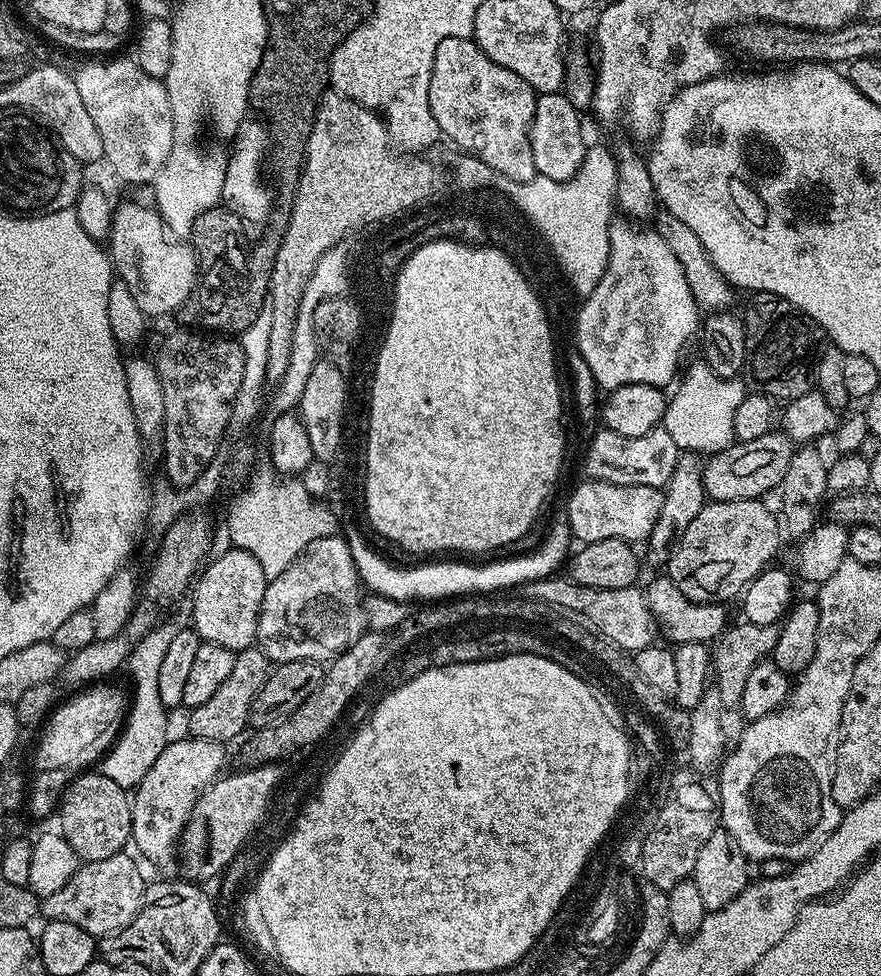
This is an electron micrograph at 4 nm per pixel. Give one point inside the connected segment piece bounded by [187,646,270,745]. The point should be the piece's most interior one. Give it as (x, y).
(223, 716)

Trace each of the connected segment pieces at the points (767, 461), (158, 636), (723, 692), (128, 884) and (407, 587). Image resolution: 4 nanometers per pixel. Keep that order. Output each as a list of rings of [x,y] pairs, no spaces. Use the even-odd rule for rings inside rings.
[[[773,430],[754,438],[754,442],[733,442],[721,452],[713,452],[703,461],[701,481],[709,501],[742,502],[767,497],[767,492],[779,489],[790,467],[794,442],[783,431]]]
[[[190,598],[179,601],[170,611],[168,618],[157,623],[148,631],[134,648],[126,665],[134,682],[134,700],[130,702],[123,725],[122,736],[100,766],[104,776],[116,782],[118,786],[132,790],[140,784],[146,772],[150,770],[157,756],[161,754],[169,741],[168,710],[164,707],[158,691],[158,673],[162,668],[163,657],[170,650],[170,643],[178,638],[178,634],[191,627],[193,602]]]
[[[747,622],[733,623],[720,633],[712,652],[712,670],[714,673],[714,692],[720,698],[720,729],[725,741],[735,742],[740,739],[746,727],[746,717],[741,711],[742,693],[746,691],[746,678],[750,678],[750,670],[762,660],[769,659],[778,642],[780,624],[758,626]]]
[[[123,851],[110,858],[81,863],[74,878],[70,878],[70,882],[66,882],[62,890],[43,897],[43,915],[46,914],[48,920],[74,922],[74,926],[82,926],[86,934],[97,938],[113,936],[130,926],[130,922],[145,905],[146,879],[144,880],[139,866],[136,865],[137,857],[128,855],[127,851]]]
[[[567,515],[560,517],[548,528],[544,541],[529,556],[512,555],[507,558],[492,558],[489,564],[463,564],[460,558],[436,558],[433,564],[417,562],[408,567],[385,558],[372,548],[369,537],[363,536],[358,529],[352,528],[343,533],[344,541],[350,546],[350,558],[360,575],[361,585],[369,593],[385,596],[391,600],[411,605],[412,600],[434,600],[444,602],[449,598],[472,598],[477,594],[496,594],[496,584],[506,584],[510,590],[541,580],[547,576],[555,576],[565,567],[574,548],[572,528],[568,525]],[[369,588],[369,589],[368,589]]]

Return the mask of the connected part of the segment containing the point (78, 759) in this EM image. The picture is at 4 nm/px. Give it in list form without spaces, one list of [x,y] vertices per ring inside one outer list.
[[[100,682],[77,691],[65,704],[63,701],[53,711],[39,733],[41,736],[36,744],[36,766],[34,766],[36,772],[63,768],[80,770],[85,767],[84,756],[88,755],[117,723],[117,726],[121,723],[126,710],[123,690],[111,688],[110,685],[108,682]]]

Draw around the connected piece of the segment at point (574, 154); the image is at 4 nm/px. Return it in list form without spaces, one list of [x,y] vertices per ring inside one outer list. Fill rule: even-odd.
[[[563,91],[541,92],[536,97],[534,118],[528,127],[530,154],[534,154],[534,166],[539,175],[555,180],[569,180],[584,164],[586,143],[584,128],[580,125],[581,109],[575,108]]]

